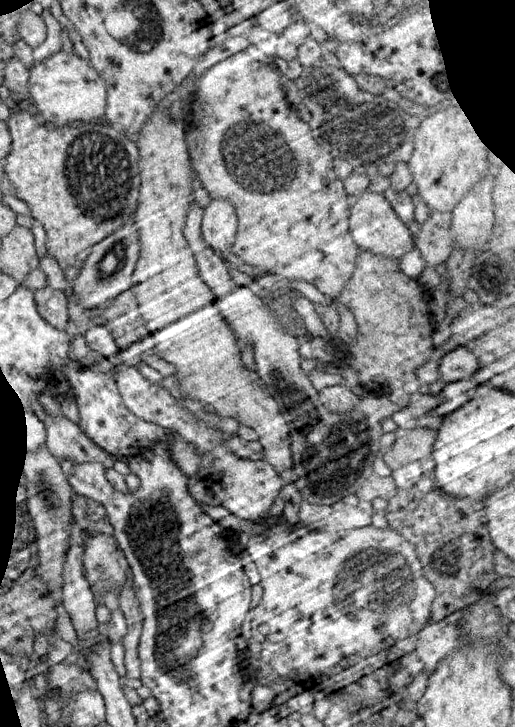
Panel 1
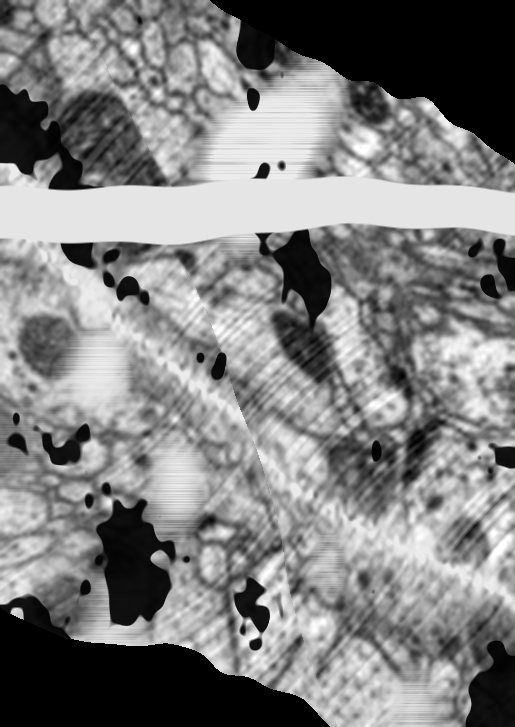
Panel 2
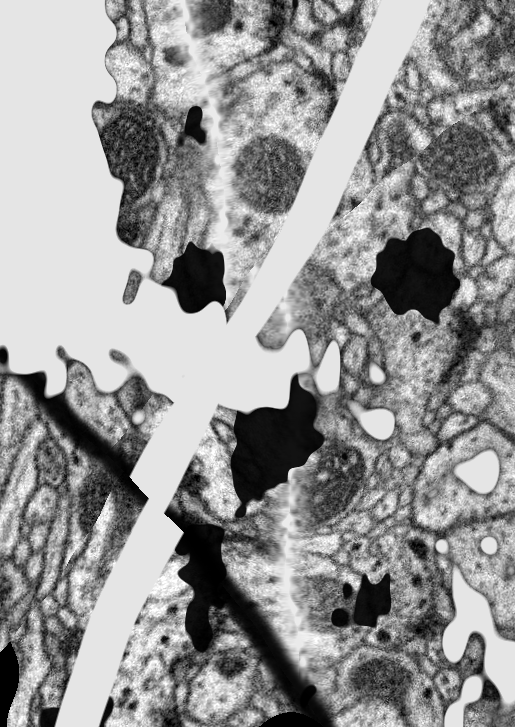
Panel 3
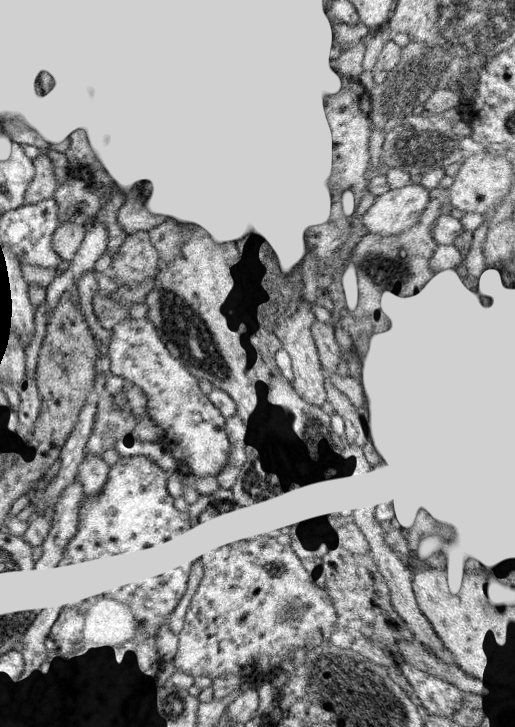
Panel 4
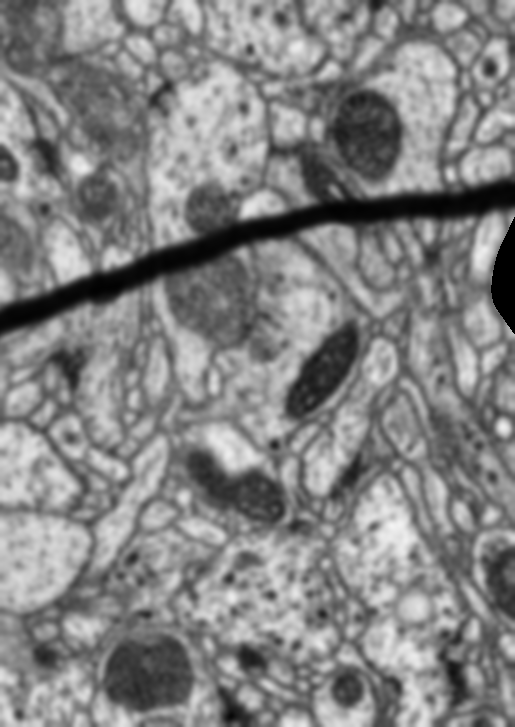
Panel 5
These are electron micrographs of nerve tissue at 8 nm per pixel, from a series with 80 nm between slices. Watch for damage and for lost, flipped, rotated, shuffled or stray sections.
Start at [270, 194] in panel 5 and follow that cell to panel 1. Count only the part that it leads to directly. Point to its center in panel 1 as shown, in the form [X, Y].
[220, 226]

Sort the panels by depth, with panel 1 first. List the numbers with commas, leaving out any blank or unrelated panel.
1, 3, 2, 4, 5

